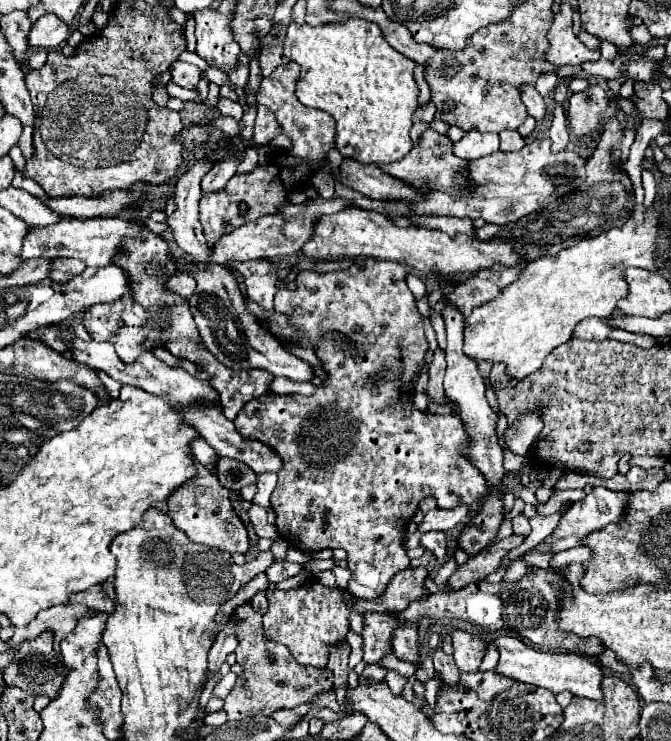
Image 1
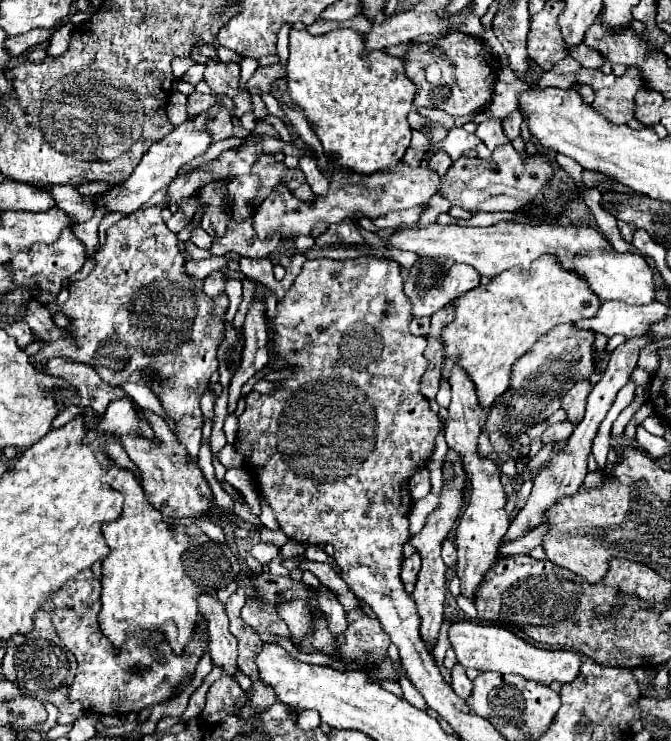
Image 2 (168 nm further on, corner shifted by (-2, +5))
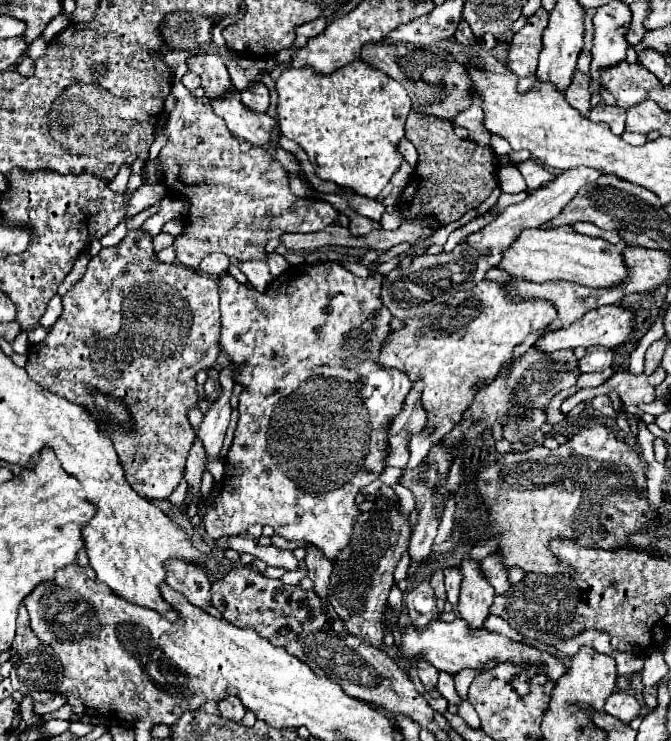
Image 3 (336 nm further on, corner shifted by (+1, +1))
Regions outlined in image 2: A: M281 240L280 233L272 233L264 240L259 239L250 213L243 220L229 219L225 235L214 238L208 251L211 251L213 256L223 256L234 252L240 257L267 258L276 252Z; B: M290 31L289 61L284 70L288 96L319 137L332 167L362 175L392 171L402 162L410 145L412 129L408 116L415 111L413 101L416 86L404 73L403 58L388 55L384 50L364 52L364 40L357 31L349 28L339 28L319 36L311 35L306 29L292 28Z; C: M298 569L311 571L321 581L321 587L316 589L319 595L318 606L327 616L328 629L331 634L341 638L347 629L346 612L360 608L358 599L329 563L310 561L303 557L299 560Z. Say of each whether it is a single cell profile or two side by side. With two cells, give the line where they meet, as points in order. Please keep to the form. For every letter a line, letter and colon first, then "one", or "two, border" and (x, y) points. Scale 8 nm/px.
A: one
B: one
C: two, border (321, 586), (323, 585), (346, 611)

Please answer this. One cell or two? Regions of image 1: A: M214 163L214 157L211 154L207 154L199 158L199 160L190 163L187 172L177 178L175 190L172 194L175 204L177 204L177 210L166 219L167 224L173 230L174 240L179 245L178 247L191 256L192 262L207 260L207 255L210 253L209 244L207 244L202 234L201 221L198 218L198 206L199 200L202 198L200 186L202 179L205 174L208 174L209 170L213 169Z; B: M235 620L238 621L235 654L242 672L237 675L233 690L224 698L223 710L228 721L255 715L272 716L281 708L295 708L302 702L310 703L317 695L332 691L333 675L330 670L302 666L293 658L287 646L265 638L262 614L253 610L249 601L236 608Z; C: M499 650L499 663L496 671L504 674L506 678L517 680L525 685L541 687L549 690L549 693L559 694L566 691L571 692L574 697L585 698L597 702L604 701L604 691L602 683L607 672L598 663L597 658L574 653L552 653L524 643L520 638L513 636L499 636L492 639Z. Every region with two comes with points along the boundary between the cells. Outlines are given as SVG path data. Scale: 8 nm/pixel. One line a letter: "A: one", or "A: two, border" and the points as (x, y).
A: one
B: one
C: one

